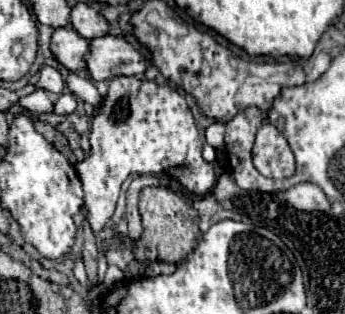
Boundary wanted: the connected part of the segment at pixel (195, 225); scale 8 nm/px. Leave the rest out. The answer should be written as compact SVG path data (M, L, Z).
M165 186L143 188L143 192L139 196L139 212L141 212L141 220L145 220L145 224L155 226L155 236L159 236L159 240L157 240L159 260L181 262L197 246L197 240L201 236L199 214L191 204L187 204L183 198L179 198L173 190L165 188Z

